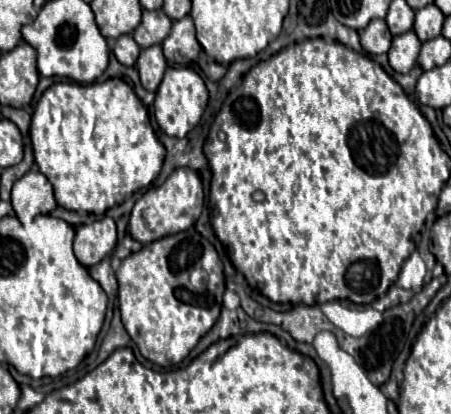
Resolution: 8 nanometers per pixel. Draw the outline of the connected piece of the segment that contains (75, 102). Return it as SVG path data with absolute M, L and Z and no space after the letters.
M109 78L105 82L93 84L53 84L43 92L41 100L35 106L29 136L33 144L35 164L53 184L57 204L73 212L83 210L89 214L105 214L109 208L121 204L139 188L149 186L157 178L165 158L165 148L153 132L147 108L135 96L133 88L121 78Z

